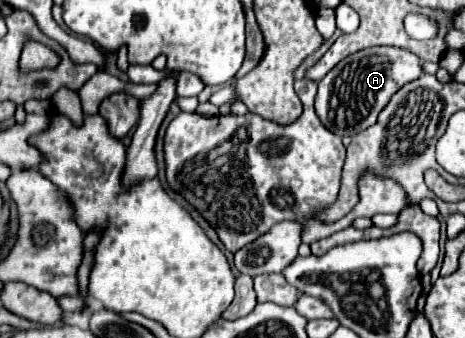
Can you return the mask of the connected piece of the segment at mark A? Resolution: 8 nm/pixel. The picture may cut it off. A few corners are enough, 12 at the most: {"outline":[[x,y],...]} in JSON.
{"outline":[[372,46],[318,84],[316,114],[338,136],[370,128],[422,76],[406,48]]}

